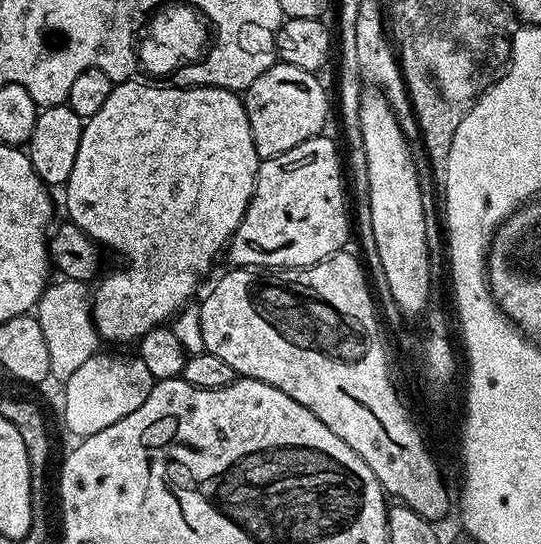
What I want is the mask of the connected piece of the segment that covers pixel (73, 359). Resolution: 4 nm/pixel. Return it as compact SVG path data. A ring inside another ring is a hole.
M60 277L58 281L52 281L43 290L33 316L41 324L45 348L49 348L50 377L56 378L59 384L66 384L69 376L73 376L77 368L85 364L85 360L100 353L101 339L91 315L93 298L89 293L88 283L65 277Z

